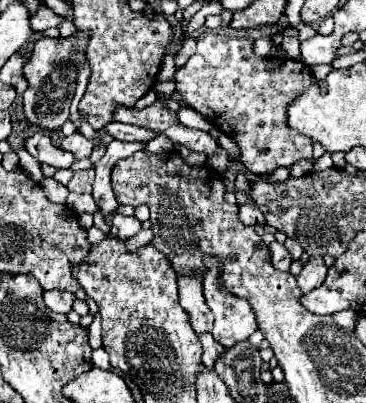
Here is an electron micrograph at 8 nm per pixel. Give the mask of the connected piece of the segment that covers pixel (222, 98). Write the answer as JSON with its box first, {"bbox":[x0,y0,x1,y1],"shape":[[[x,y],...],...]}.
{"bbox":[175,33,327,175],"shape":[[[203,33],[197,39],[197,51],[177,69],[175,79],[189,107],[235,139],[241,147],[241,161],[251,173],[267,175],[279,167],[291,169],[299,159],[313,161],[313,141],[287,125],[287,107],[307,87],[319,83],[327,93],[327,85],[317,81],[305,63],[287,57],[257,57],[249,37]]]}

